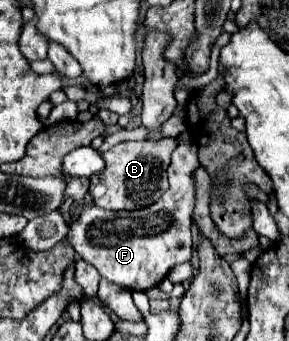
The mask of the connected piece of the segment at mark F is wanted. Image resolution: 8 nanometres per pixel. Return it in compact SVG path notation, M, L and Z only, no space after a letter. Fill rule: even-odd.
M194 141L180 143L172 153L168 167L170 187L150 207L138 211L106 211L96 205L86 207L82 215L70 225L68 241L80 259L92 263L102 277L122 285L130 291L146 291L156 287L174 265L184 263L192 255L192 209L194 187L192 171L198 167L198 149Z

